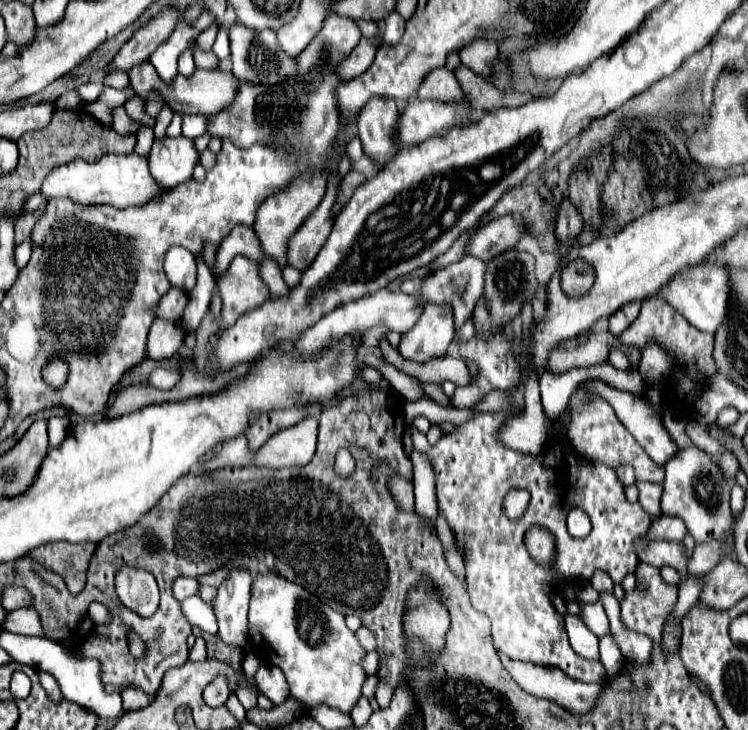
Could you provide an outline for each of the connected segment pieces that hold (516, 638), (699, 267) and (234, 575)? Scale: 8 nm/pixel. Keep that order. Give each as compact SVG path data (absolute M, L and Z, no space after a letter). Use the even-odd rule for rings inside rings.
M517 394L517 400L515 400L515 406L513 406L511 412L473 416L469 422L465 422L465 424L457 426L453 432L441 436L439 442L437 442L437 446L429 446L427 438L425 438L421 432L415 432L415 428L411 428L411 434L413 434L413 448L419 450L419 452L423 452L423 454L427 454L429 460L431 460L431 464L433 464L435 478L437 478L437 504L439 504L439 510L445 514L445 518L447 518L447 522L449 522L455 539L461 542L467 551L465 559L465 582L467 592L469 592L469 598L471 598L473 608L475 608L477 612L483 612L483 614L487 614L487 616L491 618L491 624L493 624L493 646L495 646L495 650L497 650L499 654L507 654L507 656L513 658L513 660L523 660L523 662L531 662L531 664L537 664L537 666L555 666L555 668L563 670L567 676L571 676L571 678L575 678L575 680L581 680L581 682L603 682L603 680L605 680L605 668L603 668L603 664L601 664L601 662L583 660L583 658L579 658L579 656L571 650L569 640L567 640L567 632L565 632L565 624L563 624L563 616L555 610L555 606L553 606L549 594L555 590L555 582L561 582L561 584L579 584L579 582L583 582L583 580L591 580L591 576L593 576L595 570L605 570L605 572L611 576L611 580L613 580L615 584L621 584L623 578L625 578L631 570L635 570L635 564L637 564L635 540L637 540L639 536L643 536L643 534L649 530L651 516L641 508L639 502L635 502L635 504L627 502L627 498L625 498L625 494L623 494L625 488L619 484L619 480L617 480L617 476L615 476L613 470L607 470L607 466L603 466L603 464L595 464L595 462L583 460L583 458L571 448L571 444L569 444L567 440L553 440L553 442L547 446L547 450L545 450L543 454L539 454L539 456L521 454L521 452L515 452L515 450L503 446L503 444L499 442L499 438L497 438L501 426L503 426L511 416L517 416L519 412L523 412L523 408L525 408L523 396ZM511 486L515 486L515 488L527 488L527 490L531 492L531 504L529 504L525 516L523 516L521 520L517 520L517 522L507 520L507 516L503 514L503 498L505 498L505 494L511 490ZM575 488L577 488L577 500L583 500L583 508L585 508L585 512L589 514L591 526L593 526L593 528L591 528L591 534L589 534L587 538L581 538L581 540L571 538L569 532L567 532L567 526L565 526L565 516L567 516L567 512L573 508L573 496L575 496L573 492L575 492ZM531 526L541 526L541 528L545 528L545 530L549 530L549 532L553 534L553 538L555 538L555 560L553 560L553 566L541 566L541 564L537 564L537 562L531 558L531 554L527 552L527 548L525 548L525 534L527 534L527 530L529 530Z
M701 262L681 270L681 274L675 274L675 278L671 278L671 282L663 286L661 292L663 292L663 300L671 304L671 308L677 310L697 330L713 334L719 328L721 320L727 318L729 278L727 278L727 270L713 262Z
M245 568L231 570L223 584L217 588L217 596L211 608L217 616L219 636L225 644L247 646L247 608L249 608L249 588L253 576Z

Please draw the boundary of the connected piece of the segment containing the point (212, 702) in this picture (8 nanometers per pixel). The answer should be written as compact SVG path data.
M218 676L207 686L203 691L203 700L207 706L223 706L229 698L231 690L229 690L229 684L227 684L227 678Z

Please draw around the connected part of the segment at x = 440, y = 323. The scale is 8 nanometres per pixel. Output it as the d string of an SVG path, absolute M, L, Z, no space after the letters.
M427 304L419 322L399 342L399 354L413 362L427 362L433 356L445 356L455 334L453 314L443 306Z

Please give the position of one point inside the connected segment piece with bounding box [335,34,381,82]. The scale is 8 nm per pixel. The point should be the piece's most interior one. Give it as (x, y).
(361, 58)

